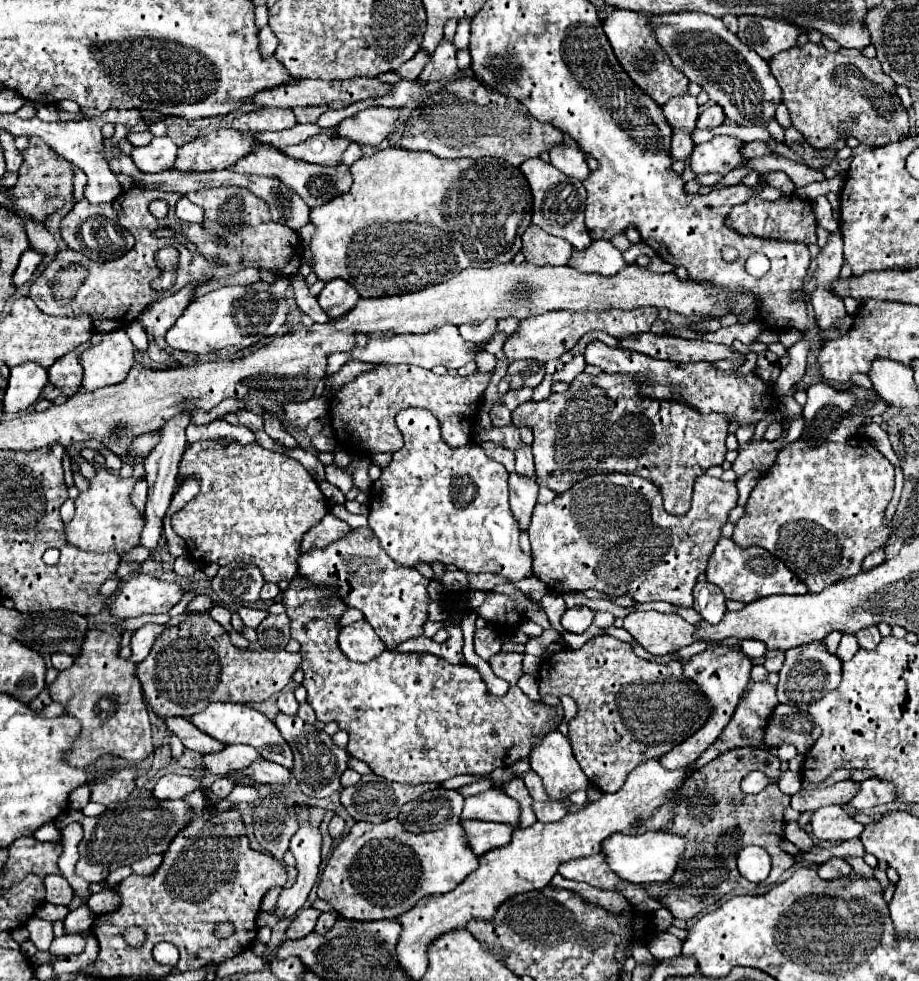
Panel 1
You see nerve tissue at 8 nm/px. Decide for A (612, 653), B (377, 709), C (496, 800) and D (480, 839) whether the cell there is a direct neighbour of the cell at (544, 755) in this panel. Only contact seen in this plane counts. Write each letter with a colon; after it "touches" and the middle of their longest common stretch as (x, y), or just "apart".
A: touches (578, 762)
B: touches (536, 745)
C: apart
D: apart

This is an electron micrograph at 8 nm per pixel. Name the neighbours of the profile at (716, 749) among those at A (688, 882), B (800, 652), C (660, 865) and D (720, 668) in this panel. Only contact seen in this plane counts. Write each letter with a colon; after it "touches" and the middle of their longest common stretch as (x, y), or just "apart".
A: touches (728, 750)
B: touches (776, 695)
C: apart
D: touches (719, 734)

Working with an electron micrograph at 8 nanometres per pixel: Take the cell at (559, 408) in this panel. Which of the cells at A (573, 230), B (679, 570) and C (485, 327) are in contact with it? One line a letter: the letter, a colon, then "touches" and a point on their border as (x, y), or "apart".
A: apart
B: touches (648, 480)
C: apart

